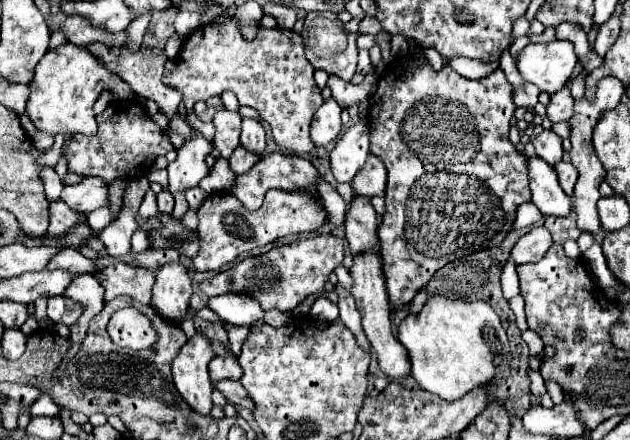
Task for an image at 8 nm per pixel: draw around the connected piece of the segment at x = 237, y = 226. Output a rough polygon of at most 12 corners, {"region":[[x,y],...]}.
{"region":[[269,190],[251,212],[233,194],[197,210],[197,272],[311,232],[325,210],[309,194]]}

